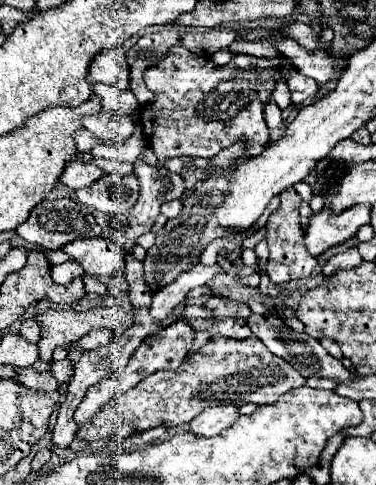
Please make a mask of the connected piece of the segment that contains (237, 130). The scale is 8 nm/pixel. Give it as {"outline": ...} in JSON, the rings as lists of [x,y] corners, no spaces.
{"outline":[[[174,46],[162,60],[150,64],[144,72],[146,86],[156,94],[156,102],[146,104],[140,110],[144,138],[160,162],[164,162],[164,158],[182,156],[212,158],[222,148],[240,140],[246,142],[246,148],[264,148],[270,140],[264,106],[268,104],[276,82],[288,80],[292,70],[296,70],[296,66],[282,60],[270,60],[270,70],[256,66],[212,66],[208,58]]]}

